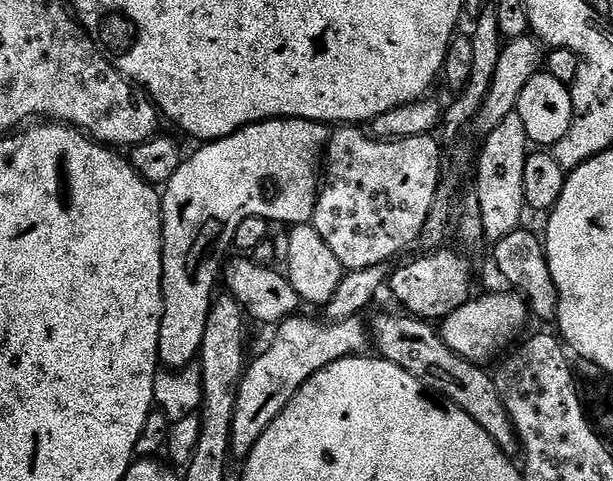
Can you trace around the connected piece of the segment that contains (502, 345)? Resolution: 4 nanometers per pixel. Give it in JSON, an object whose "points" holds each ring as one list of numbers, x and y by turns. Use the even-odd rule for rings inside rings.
{"points":[[515,292,507,293,473,296,458,312,450,312,438,330,445,344,458,356,477,364,488,364,495,354,503,355,525,333,524,325,530,322,528,303]]}

